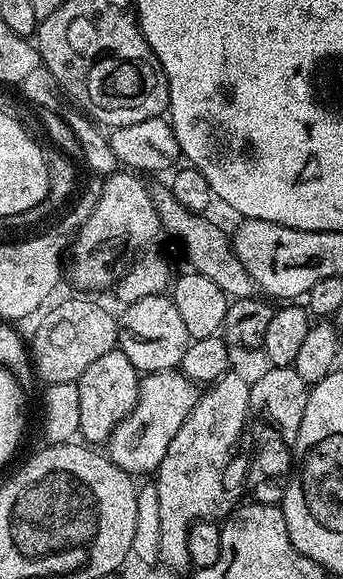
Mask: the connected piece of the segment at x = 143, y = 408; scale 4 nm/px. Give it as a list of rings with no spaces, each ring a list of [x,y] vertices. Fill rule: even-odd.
[[[181,370],[151,371],[141,376],[138,384],[138,400],[132,409],[114,427],[114,433],[108,440],[108,457],[120,469],[130,475],[141,477],[157,472],[160,461],[164,461],[164,453],[168,453],[168,445],[172,445],[172,437],[180,425],[192,413],[198,403],[200,387],[190,382]]]

